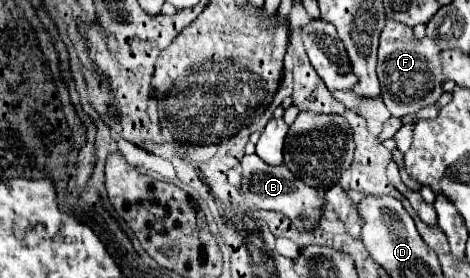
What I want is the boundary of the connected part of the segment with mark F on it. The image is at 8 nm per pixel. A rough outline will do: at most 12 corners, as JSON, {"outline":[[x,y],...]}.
{"outline":[[388,20],[380,34],[382,102],[396,118],[434,104],[438,44]]}

